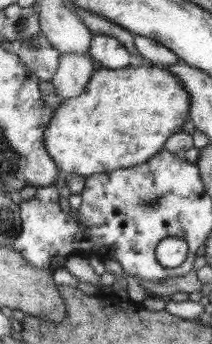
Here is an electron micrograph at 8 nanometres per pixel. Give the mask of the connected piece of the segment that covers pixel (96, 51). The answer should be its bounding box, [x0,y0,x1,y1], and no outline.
[87,34,134,69]

